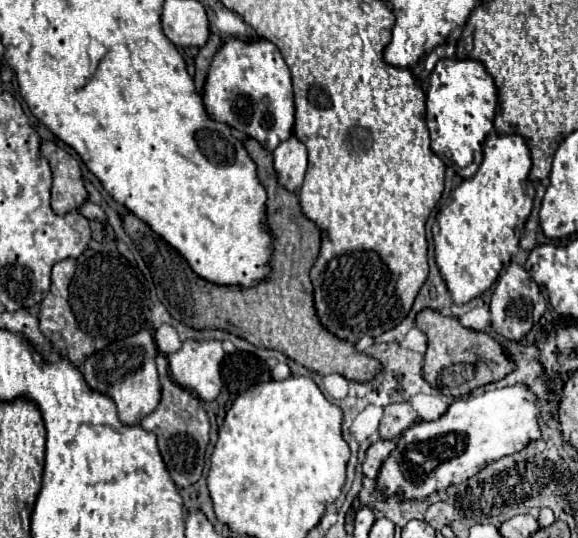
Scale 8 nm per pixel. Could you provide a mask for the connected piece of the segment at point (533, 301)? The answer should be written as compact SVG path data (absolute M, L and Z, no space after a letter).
M511 264L499 276L495 292L491 296L491 328L509 340L519 340L533 328L535 322L539 322L539 318L543 316L543 306L545 302L537 282L531 280L529 272L523 266Z

